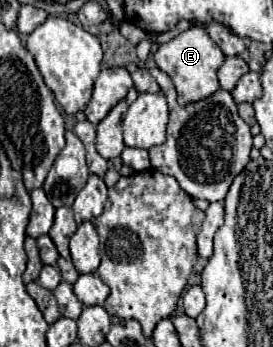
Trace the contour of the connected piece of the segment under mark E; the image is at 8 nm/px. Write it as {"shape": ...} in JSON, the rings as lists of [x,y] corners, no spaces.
{"shape":[[[191,25],[169,43],[159,45],[159,49],[155,51],[155,63],[163,73],[171,77],[177,89],[179,105],[189,105],[195,101],[203,101],[203,97],[211,97],[211,93],[219,89],[217,69],[223,65],[223,61],[225,55],[221,53],[221,49],[215,45],[215,41],[211,41],[207,31],[197,25]]]}

